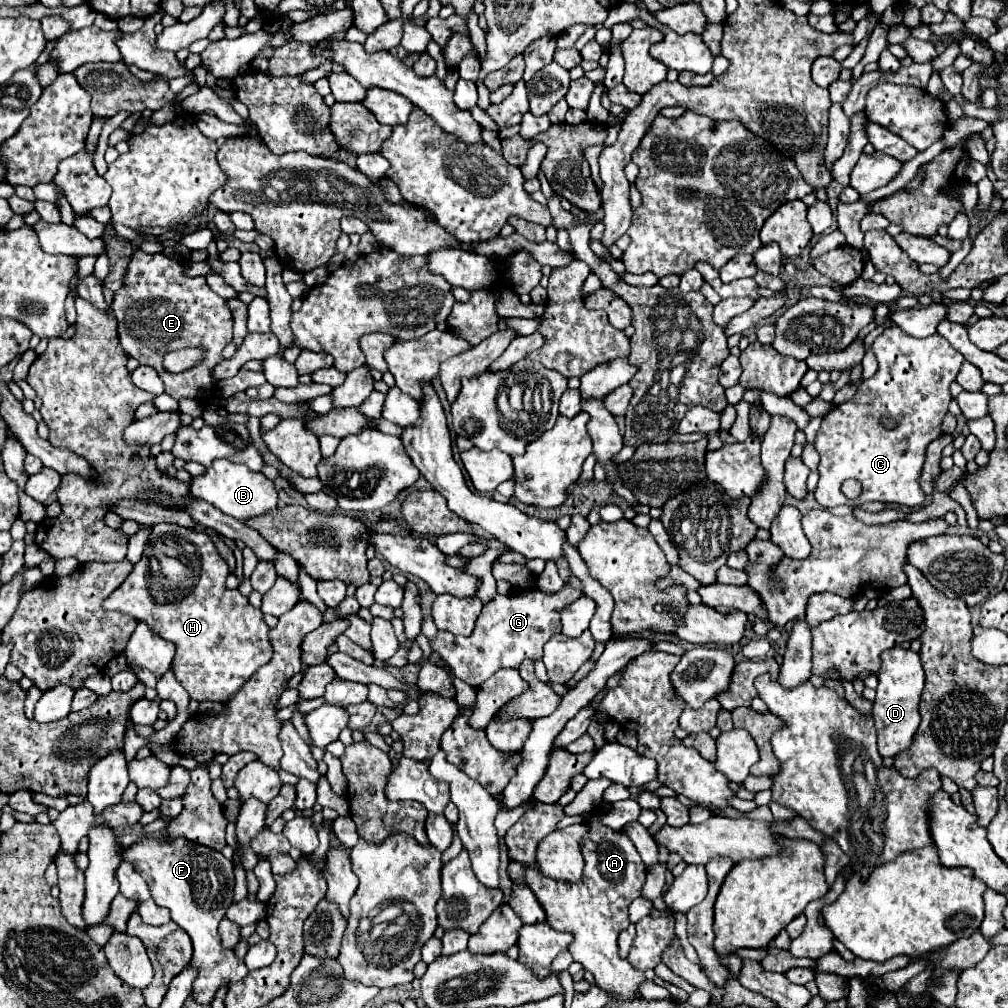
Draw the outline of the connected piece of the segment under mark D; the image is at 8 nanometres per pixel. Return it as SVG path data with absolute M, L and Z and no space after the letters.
M891 648L881 654L881 668L877 670L879 686L877 700L873 702L873 720L877 728L877 748L881 756L895 756L901 750L907 750L913 742L913 734L919 726L919 698L923 690L923 666L921 658L913 650Z

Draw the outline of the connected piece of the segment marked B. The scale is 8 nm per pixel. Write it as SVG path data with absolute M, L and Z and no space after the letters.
M225 458L215 460L209 468L205 468L203 474L193 476L191 484L189 484L189 492L195 498L201 498L201 500L213 504L217 510L221 510L223 514L233 516L237 520L255 518L277 506L277 490L271 480L267 480L261 472L255 474L255 472L247 470L247 466L233 464Z

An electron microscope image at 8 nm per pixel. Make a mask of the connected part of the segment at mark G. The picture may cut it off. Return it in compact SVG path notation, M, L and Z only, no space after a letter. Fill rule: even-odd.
M565 584L555 594L545 594L539 588L531 588L521 594L495 596L485 604L485 618L477 618L471 636L453 636L451 632L437 632L431 640L433 652L441 658L441 668L447 666L459 680L473 688L479 688L501 668L519 668L525 658L539 660L543 656L543 644L561 632L559 612L577 600L583 592Z

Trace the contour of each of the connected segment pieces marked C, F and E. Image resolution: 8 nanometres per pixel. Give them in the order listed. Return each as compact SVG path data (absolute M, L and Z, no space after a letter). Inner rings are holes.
M895 324L875 338L873 352L879 362L877 374L863 380L849 402L835 406L823 418L813 442L819 452L821 474L815 500L823 508L839 504L857 508L875 500L917 508L925 500L917 482L923 470L925 450L929 442L941 436L941 420L951 402L949 384L955 380L965 358L939 334L913 338ZM883 416L893 418L897 428L889 430L881 426L879 420ZM849 478L859 480L863 486L861 496L855 500L849 500L841 492L841 484Z
M143 838L129 846L123 852L123 858L133 862L135 870L149 884L155 904L167 908L171 912L171 920L191 936L195 950L191 966L197 968L191 996L197 1004L211 1004L219 988L247 976L249 970L245 962L235 956L233 948L223 948L217 930L233 902L235 876L231 860L217 850L207 850L207 846L191 846L191 842L163 842L163 838Z
M137 250L123 276L123 288L115 292L111 302L111 312L119 324L119 342L127 356L135 358L139 364L155 368L165 384L165 392L175 398L197 398L201 404L209 404L211 396L199 394L199 388L215 390L215 380L211 378L211 368L219 364L221 350L233 338L233 318L227 300L217 296L205 282L205 276L187 278L183 274L183 262L169 258L165 254L145 254ZM179 348L203 348L203 358L193 368L167 374L163 372L163 356Z

